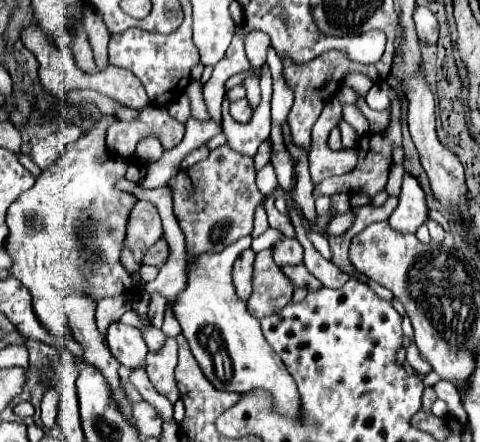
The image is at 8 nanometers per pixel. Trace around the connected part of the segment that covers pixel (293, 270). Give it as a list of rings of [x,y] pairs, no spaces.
[[[295,265],[295,267],[283,267],[283,273],[295,283],[295,287],[307,287],[307,291],[317,291],[321,289],[321,283],[307,271],[305,265]]]

